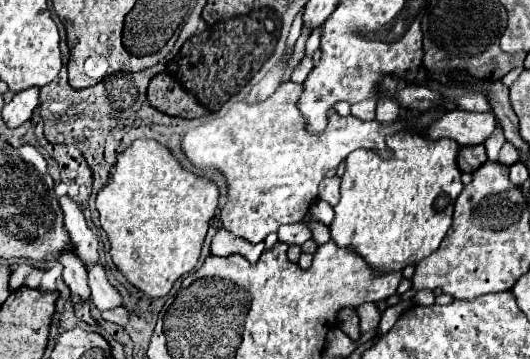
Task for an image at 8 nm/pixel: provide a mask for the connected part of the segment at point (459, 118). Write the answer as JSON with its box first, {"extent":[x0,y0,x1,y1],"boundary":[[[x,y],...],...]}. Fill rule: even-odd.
{"extent":[425,109,497,145],"boundary":[[[463,109],[447,111],[441,119],[437,119],[425,133],[431,139],[449,137],[459,145],[479,145],[485,143],[497,129],[497,119],[491,113],[473,113]]]}

